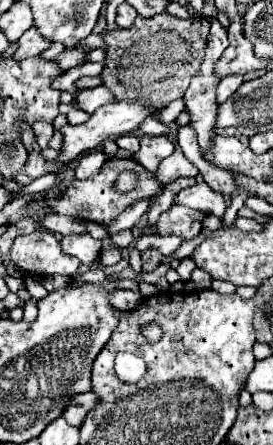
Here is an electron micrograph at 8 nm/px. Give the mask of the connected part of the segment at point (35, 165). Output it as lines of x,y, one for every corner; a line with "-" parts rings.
32,151
32,153
28,153
28,161
26,161
24,169
16,173
16,181
22,183
22,185
30,185
40,175
46,175
46,173
62,173
66,169
68,169
68,165
42,159
36,151

